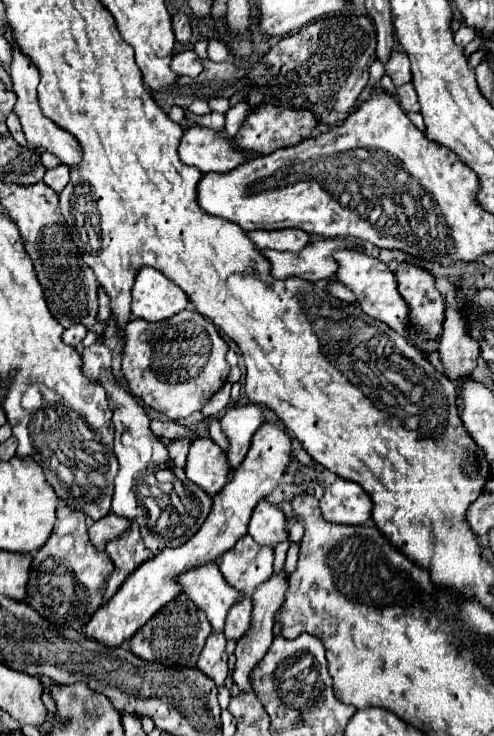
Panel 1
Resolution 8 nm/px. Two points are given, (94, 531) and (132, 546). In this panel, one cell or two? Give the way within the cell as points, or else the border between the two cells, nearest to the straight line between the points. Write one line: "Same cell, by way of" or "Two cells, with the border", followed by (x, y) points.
Two cells, with the border (105, 551), (110, 541), (113, 541), (114, 539), (121, 537), (121, 534), (124, 534), (125, 530), (129, 529), (129, 526), (131, 526), (131, 520)

